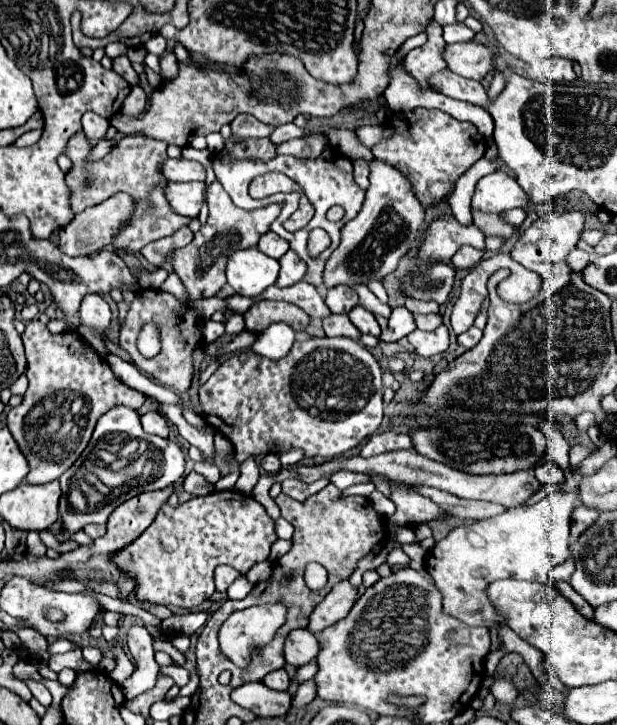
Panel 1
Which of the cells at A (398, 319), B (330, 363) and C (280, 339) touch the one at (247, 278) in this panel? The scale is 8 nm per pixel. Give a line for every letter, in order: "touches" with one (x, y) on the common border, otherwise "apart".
A: apart
B: apart
C: apart

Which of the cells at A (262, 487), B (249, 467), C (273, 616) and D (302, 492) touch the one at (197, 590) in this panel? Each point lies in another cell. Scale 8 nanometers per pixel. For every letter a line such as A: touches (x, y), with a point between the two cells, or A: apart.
A: touches (263, 507)
B: touches (242, 491)
C: apart
D: apart

